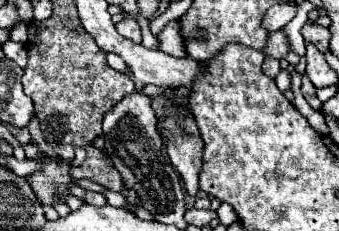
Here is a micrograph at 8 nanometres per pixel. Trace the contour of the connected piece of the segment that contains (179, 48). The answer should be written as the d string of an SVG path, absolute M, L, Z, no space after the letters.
M173 19L169 21L163 31L157 35L159 41L159 51L171 55L171 57L179 57L179 59L187 59L187 51L185 51L185 43L183 43L183 35L181 35L181 21Z

